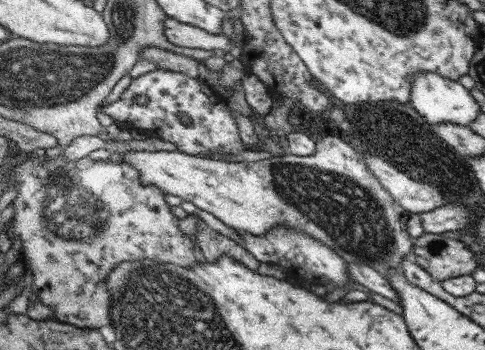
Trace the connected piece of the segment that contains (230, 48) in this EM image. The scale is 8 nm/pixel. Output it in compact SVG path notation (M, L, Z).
M166 18L164 24L164 37L178 47L189 47L190 49L222 49L224 53L229 52L238 58L241 49L234 46L224 34L213 34L193 25Z

